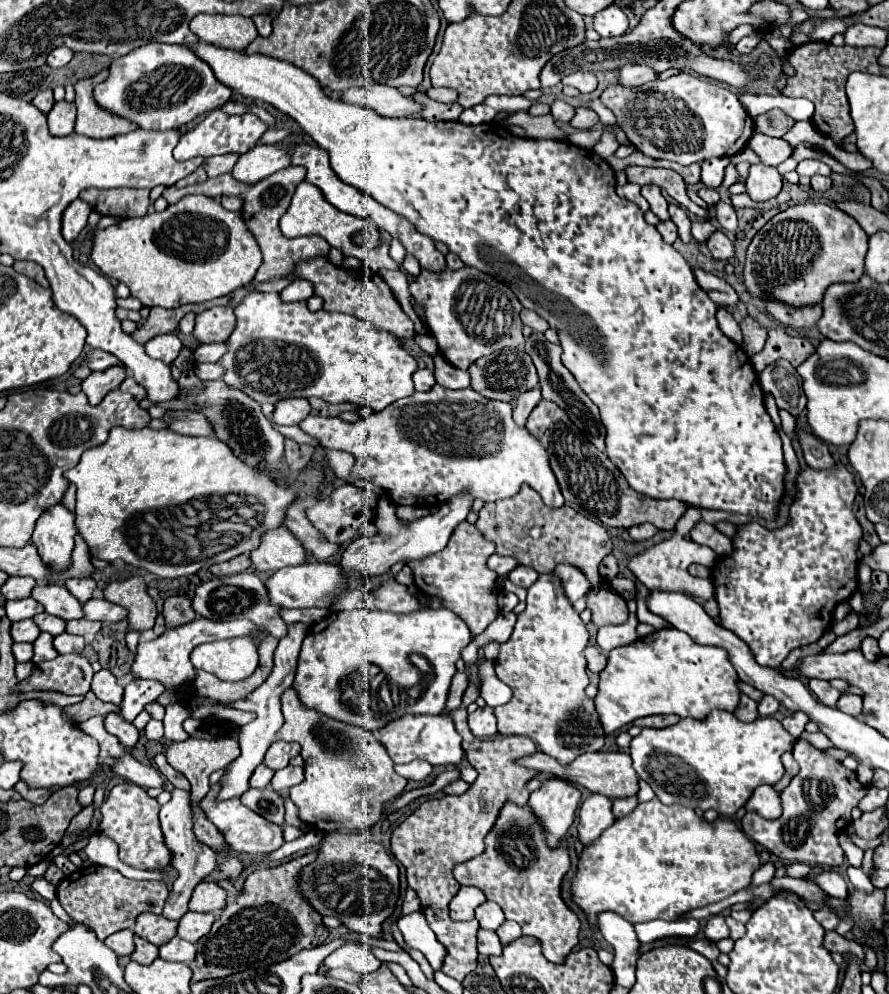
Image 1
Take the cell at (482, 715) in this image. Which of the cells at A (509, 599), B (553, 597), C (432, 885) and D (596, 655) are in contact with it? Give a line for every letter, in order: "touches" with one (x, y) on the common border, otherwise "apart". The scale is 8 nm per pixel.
A: apart
B: touches (495, 720)
C: touches (474, 734)
D: apart

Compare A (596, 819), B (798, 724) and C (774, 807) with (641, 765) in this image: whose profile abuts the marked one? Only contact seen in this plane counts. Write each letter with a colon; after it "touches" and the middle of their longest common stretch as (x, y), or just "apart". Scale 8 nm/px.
A: apart
B: touches (787, 731)
C: touches (754, 790)

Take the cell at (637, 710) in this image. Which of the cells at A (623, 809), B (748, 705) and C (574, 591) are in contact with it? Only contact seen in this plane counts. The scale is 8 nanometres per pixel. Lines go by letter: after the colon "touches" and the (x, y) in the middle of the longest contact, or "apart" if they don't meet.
A: apart
B: touches (738, 704)
C: apart

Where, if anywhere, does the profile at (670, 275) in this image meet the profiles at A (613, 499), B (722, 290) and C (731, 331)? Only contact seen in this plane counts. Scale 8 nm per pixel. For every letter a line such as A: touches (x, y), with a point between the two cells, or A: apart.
A: touches (637, 491)
B: touches (702, 288)
C: touches (722, 330)

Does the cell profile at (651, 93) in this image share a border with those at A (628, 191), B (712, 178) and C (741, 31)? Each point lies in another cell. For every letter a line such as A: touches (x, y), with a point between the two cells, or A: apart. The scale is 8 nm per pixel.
A: apart
B: touches (715, 156)
C: apart

